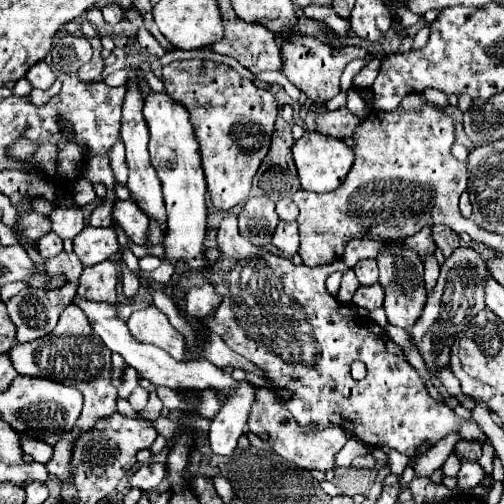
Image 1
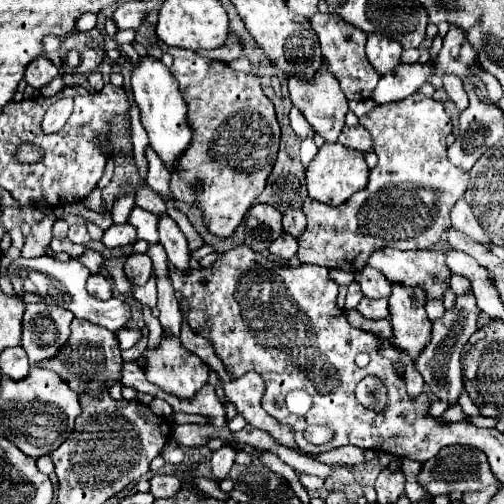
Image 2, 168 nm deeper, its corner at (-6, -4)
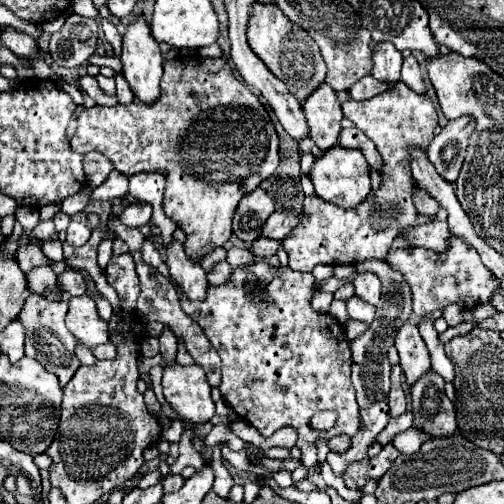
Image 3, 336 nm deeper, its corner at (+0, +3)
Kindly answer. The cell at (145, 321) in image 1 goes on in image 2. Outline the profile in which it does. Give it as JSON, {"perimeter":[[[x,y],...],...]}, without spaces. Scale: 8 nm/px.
{"perimeter":[[[162,333],[160,345],[154,349],[146,349],[142,353],[144,357],[144,371],[146,371],[146,379],[150,379],[150,383],[162,387],[164,391],[178,395],[178,397],[194,397],[194,393],[206,385],[208,381],[208,365],[202,363],[202,359],[198,355],[194,355],[192,351],[188,351],[186,347],[182,347],[180,337],[174,335],[166,335]]]}

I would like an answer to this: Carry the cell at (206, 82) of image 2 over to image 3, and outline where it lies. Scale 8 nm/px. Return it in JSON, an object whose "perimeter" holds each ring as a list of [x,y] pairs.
{"perimeter":[[[182,56],[174,60],[166,60],[164,76],[160,82],[160,98],[152,104],[142,100],[132,100],[130,104],[116,104],[112,108],[94,106],[84,108],[78,116],[78,128],[70,142],[72,150],[78,154],[86,152],[102,152],[106,158],[112,160],[114,168],[124,174],[132,176],[138,172],[166,172],[166,190],[162,200],[162,210],[166,216],[186,232],[184,252],[186,256],[200,264],[200,260],[218,246],[224,246],[232,236],[232,216],[236,212],[236,204],[262,180],[266,180],[280,162],[278,150],[280,140],[274,126],[266,120],[244,120],[246,116],[266,114],[264,108],[258,112],[248,110],[244,106],[236,106],[236,94],[244,90],[244,82],[234,78],[232,68],[224,62],[224,58],[200,58],[200,56]]]}

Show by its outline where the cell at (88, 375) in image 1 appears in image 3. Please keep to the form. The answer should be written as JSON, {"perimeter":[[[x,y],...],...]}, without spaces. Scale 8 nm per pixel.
{"perimeter":[[[88,294],[70,298],[68,306],[70,310],[66,314],[66,324],[76,340],[84,342],[88,348],[96,344],[106,344],[110,340],[108,322],[98,316],[96,304]]]}

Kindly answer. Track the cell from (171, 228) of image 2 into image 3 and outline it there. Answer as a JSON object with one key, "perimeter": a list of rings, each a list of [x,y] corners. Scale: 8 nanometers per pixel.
{"perimeter":[[[172,240],[172,244],[166,248],[166,254],[168,254],[166,264],[170,270],[170,278],[182,290],[182,294],[188,300],[204,300],[208,290],[208,280],[202,266],[192,264],[192,260],[188,260],[184,252],[182,242],[176,240]]]}

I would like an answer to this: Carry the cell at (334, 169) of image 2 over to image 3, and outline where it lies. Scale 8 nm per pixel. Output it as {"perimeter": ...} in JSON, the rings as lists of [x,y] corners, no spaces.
{"perimeter":[[[336,146],[336,148],[328,150],[322,158],[318,158],[314,162],[314,166],[312,166],[310,178],[314,182],[318,198],[322,198],[322,200],[326,200],[330,204],[342,206],[342,208],[356,208],[372,192],[370,166],[364,160],[364,154],[356,152],[356,150],[346,150],[342,146]]]}

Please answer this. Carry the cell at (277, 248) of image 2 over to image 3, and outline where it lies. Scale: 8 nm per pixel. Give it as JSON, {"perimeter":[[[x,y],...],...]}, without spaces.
{"perimeter":[[[262,236],[256,238],[250,246],[250,252],[256,256],[256,258],[272,258],[278,250],[278,240],[264,240]]]}

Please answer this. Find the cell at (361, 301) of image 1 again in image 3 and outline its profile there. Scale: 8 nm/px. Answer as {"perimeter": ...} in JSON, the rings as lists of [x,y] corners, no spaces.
{"perimeter":[[[352,296],[352,298],[346,302],[346,308],[348,308],[350,318],[354,318],[354,320],[360,320],[360,322],[366,322],[366,324],[370,324],[370,322],[374,320],[376,308],[372,308],[370,304],[364,304],[364,302],[362,302],[360,298],[356,298],[356,296]]]}

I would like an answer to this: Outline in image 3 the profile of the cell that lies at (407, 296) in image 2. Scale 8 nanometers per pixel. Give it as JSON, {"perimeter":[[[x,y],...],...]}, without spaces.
{"perimeter":[[[408,322],[404,328],[400,328],[396,336],[396,350],[400,354],[400,366],[408,386],[430,372],[430,354],[416,324]]]}

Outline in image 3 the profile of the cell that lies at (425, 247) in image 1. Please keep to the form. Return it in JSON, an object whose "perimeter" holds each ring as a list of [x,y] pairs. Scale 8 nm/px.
{"perimeter":[[[450,234],[448,252],[434,252],[434,250],[410,246],[390,252],[386,256],[386,262],[392,264],[392,268],[396,268],[398,272],[404,272],[404,278],[412,288],[414,314],[418,318],[434,310],[444,310],[448,304],[458,304],[460,308],[474,308],[478,304],[492,300],[496,290],[500,288],[496,276],[488,272],[488,268],[484,268],[478,252],[464,238],[454,234]]]}

